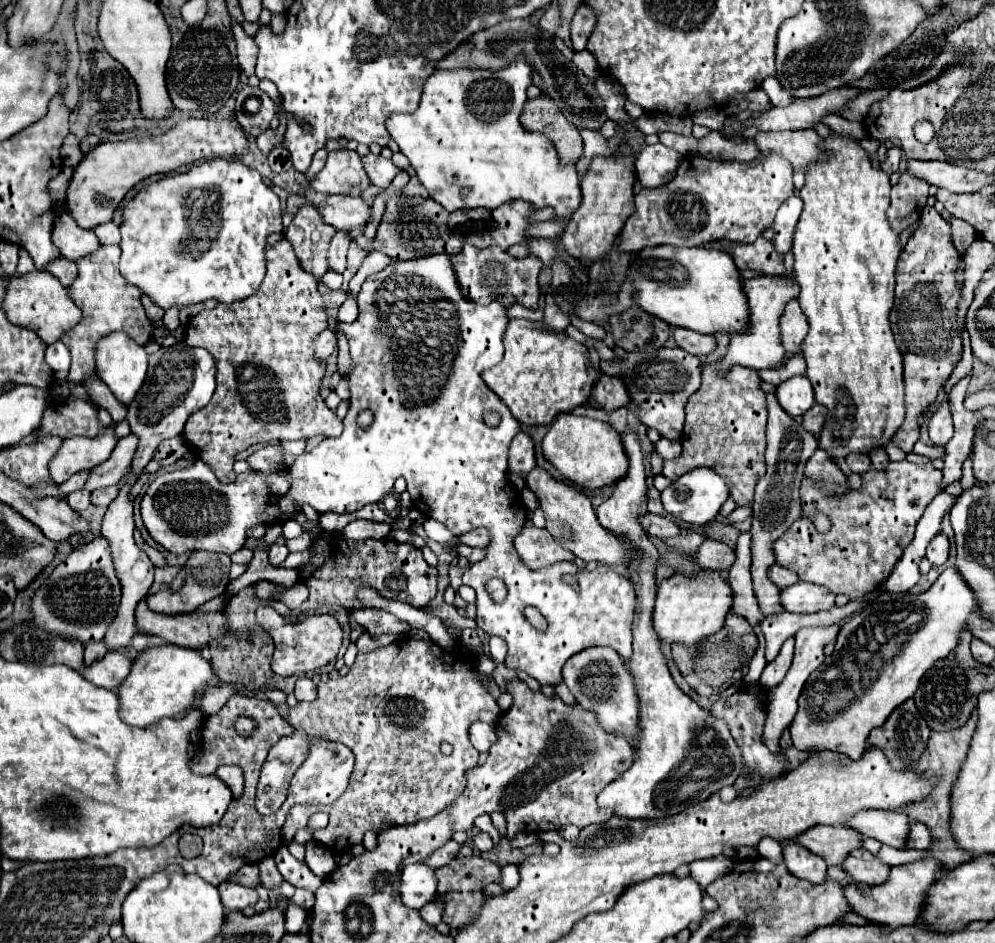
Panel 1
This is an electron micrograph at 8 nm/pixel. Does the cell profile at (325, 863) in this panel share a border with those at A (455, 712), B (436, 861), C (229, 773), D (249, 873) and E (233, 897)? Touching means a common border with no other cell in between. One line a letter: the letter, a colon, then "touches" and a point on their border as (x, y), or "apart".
A: touches (325, 846)
B: apart
C: apart
D: apart
E: apart

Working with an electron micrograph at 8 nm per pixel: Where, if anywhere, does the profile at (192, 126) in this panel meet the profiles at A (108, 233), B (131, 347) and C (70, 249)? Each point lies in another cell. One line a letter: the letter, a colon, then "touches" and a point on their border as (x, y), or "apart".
A: touches (101, 222)
B: apart
C: touches (75, 221)

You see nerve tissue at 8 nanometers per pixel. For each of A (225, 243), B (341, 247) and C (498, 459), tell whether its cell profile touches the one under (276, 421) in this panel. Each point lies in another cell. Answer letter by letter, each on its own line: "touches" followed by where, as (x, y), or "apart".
A: touches (257, 288)
B: touches (335, 271)
C: touches (214, 473)

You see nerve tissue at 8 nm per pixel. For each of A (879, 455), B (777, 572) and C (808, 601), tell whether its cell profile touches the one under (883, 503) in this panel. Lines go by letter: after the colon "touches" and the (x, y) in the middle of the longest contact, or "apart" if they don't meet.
A: touches (881, 470)
B: touches (789, 569)
C: touches (820, 586)

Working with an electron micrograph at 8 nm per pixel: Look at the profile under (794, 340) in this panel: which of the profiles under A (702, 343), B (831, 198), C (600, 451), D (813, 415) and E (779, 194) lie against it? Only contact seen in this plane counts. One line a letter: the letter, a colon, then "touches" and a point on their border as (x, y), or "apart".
A: apart
B: touches (807, 323)
C: apart
D: apart
E: apart

